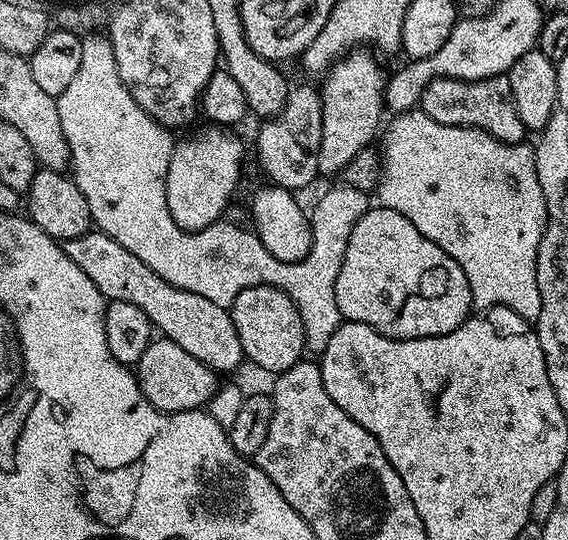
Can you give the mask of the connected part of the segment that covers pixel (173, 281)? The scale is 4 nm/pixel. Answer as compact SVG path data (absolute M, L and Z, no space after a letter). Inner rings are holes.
M107 34L83 36L82 65L78 65L78 73L70 81L70 86L56 96L56 104L58 117L62 117L62 133L66 133L66 141L72 154L71 178L75 179L78 189L82 189L82 197L86 197L86 205L90 205L93 224L99 230L114 237L118 245L130 249L130 253L134 253L138 261L146 261L146 265L150 265L150 269L154 269L154 273L158 273L158 277L162 277L170 285L178 285L190 293L210 297L214 305L231 308L234 297L238 297L242 289L257 287L263 283L282 289L295 301L302 317L307 350L319 353L326 349L326 341L334 337L342 322L338 301L334 297L334 285L342 269L342 257L346 257L350 233L354 233L354 225L367 213L370 206L369 192L345 185L322 192L310 215L308 255L293 263L278 261L278 257L274 257L274 253L270 253L270 249L262 245L255 230L248 228L247 231L236 223L217 221L201 231L184 231L174 221L174 217L170 217L170 209L166 205L164 174L172 152L173 132L154 121L154 117L150 117L150 113L146 113L146 109L142 109L142 105L138 105L134 97L130 97L126 85L122 85L122 77L118 77L114 49Z

